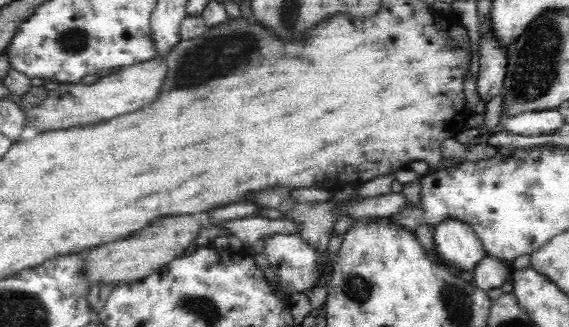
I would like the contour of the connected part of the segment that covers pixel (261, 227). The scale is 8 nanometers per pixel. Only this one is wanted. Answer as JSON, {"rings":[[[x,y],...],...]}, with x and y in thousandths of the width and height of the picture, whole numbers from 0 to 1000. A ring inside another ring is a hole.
{"rings":[[[429,664],[392,685],[429,749],[445,749],[466,716],[518,716],[520,682],[510,670],[475,670],[455,664]]]}

